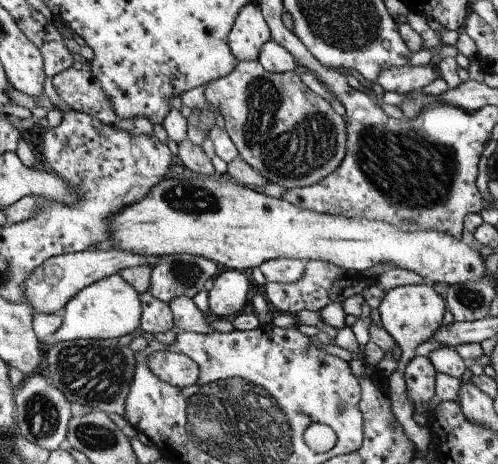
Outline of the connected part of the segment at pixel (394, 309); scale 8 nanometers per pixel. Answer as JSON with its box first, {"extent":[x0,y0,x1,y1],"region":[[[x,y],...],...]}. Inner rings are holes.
{"extent":[378,284,446,372],"region":[[[420,284],[413,286],[398,286],[389,290],[378,311],[383,328],[392,336],[397,346],[402,350],[398,366],[402,366],[402,372],[406,370],[410,360],[416,356],[416,348],[420,344],[430,341],[432,334],[436,334],[442,326],[442,320],[446,312],[446,301],[443,300],[432,285]]]}

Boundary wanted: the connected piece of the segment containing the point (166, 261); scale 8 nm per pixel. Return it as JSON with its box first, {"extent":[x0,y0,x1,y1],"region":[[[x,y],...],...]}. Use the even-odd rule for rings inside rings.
{"extent":[148,255,222,304],"region":[[[167,255],[162,257],[151,271],[148,292],[154,300],[166,304],[170,304],[172,298],[180,296],[192,299],[205,289],[205,284],[210,278],[216,280],[222,270],[212,260],[197,255]]]}

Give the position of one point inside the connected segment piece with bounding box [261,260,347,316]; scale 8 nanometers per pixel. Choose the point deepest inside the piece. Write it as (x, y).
(311, 293)

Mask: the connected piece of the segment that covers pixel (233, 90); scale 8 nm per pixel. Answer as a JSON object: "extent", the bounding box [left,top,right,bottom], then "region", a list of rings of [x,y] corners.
{"extent":[204,61,348,190],"region":[[[238,61],[230,74],[208,84],[204,94],[226,121],[225,130],[234,142],[239,157],[262,174],[268,184],[278,184],[287,190],[314,186],[334,173],[344,159],[348,140],[344,118],[302,82],[299,70],[278,74],[266,71],[260,62]]]}

